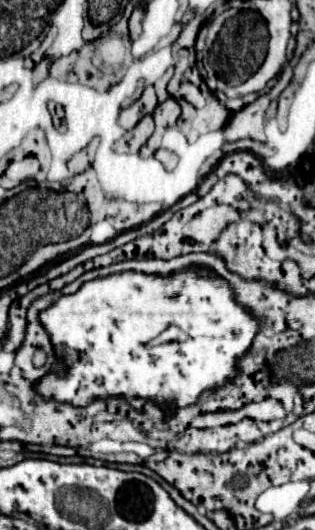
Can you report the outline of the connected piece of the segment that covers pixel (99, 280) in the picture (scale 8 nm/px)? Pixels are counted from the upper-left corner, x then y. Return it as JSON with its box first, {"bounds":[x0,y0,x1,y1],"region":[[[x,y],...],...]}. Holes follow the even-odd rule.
{"bounds":[34,265,260,419],"region":[[[190,265],[188,269],[184,271],[178,271],[172,279],[170,285],[162,285],[162,281],[156,281],[156,275],[148,275],[148,273],[140,273],[140,271],[122,271],[122,273],[112,273],[108,277],[96,277],[96,279],[90,279],[86,283],[82,283],[82,287],[72,293],[72,295],[62,295],[54,305],[50,305],[48,309],[40,311],[40,323],[42,327],[46,329],[52,345],[54,345],[54,351],[58,355],[58,345],[62,349],[60,353],[60,361],[64,363],[64,373],[58,373],[58,371],[48,371],[42,379],[38,379],[34,383],[34,391],[44,397],[46,401],[60,401],[60,403],[68,403],[68,405],[74,405],[74,407],[86,407],[90,405],[92,401],[96,399],[108,399],[108,397],[124,397],[136,411],[144,411],[144,405],[146,403],[154,403],[156,407],[160,407],[164,411],[164,419],[170,419],[174,415],[174,409],[178,407],[188,407],[188,405],[194,405],[198,401],[198,397],[204,393],[204,391],[214,391],[214,389],[220,389],[226,385],[226,379],[234,379],[240,369],[238,369],[238,361],[252,349],[252,341],[260,329],[260,319],[252,313],[250,307],[238,303],[236,299],[236,293],[234,289],[230,287],[230,283],[220,277],[214,269],[210,267],[204,267],[204,265]],[[174,325],[178,329],[178,339],[174,335],[174,339],[160,339],[158,337],[164,337],[166,329]]]}

